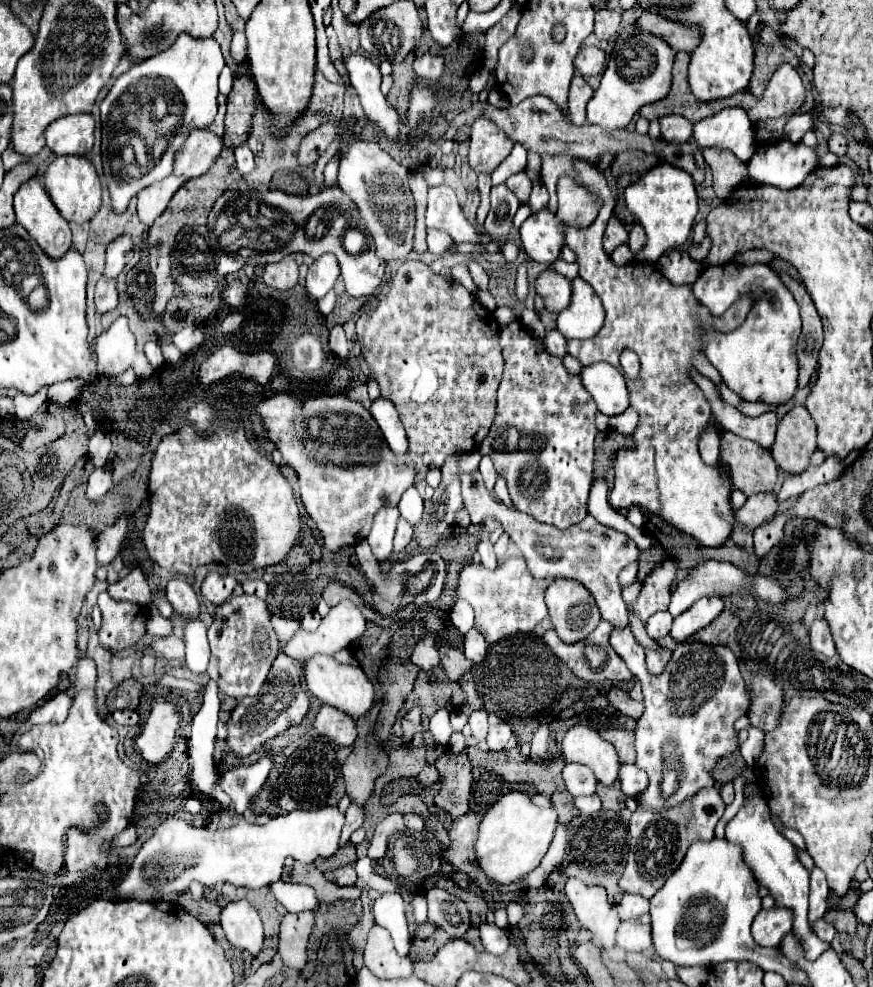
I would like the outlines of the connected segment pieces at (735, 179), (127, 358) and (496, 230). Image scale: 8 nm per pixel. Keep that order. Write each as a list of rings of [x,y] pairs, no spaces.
[[[713,148],[703,150],[705,162],[713,172],[713,190],[719,200],[727,200],[739,184],[747,182],[747,164],[737,160],[731,152],[719,152]]]
[[[117,318],[103,334],[97,336],[97,370],[101,376],[113,378],[125,372],[137,360],[135,336],[127,326],[127,318]]]
[[[505,184],[491,188],[491,210],[485,220],[485,230],[493,232],[491,236],[495,242],[505,242],[509,238],[513,216],[519,206],[521,202]]]

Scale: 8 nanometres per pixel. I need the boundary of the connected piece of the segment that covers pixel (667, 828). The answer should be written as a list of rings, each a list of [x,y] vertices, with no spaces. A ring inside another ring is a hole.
[[[703,788],[691,800],[685,800],[673,808],[653,812],[645,810],[641,804],[633,812],[629,820],[629,852],[627,852],[627,866],[619,880],[621,890],[631,894],[641,894],[651,898],[675,872],[675,868],[685,858],[687,848],[695,840],[711,840],[715,834],[715,826],[723,816],[725,804],[717,792],[717,788]]]

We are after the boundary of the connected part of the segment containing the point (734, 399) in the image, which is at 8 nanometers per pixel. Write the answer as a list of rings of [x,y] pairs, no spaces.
[[[717,384],[717,390],[719,390],[719,396],[723,398],[725,404],[731,404],[731,406],[739,406],[739,404],[743,404],[743,400],[741,400],[735,392],[731,392],[725,384]]]

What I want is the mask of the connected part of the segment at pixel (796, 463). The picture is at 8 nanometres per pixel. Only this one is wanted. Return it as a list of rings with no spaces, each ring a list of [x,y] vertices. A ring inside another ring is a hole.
[[[795,406],[779,420],[777,438],[771,448],[773,460],[785,472],[799,474],[809,466],[815,450],[815,422],[805,406]]]

